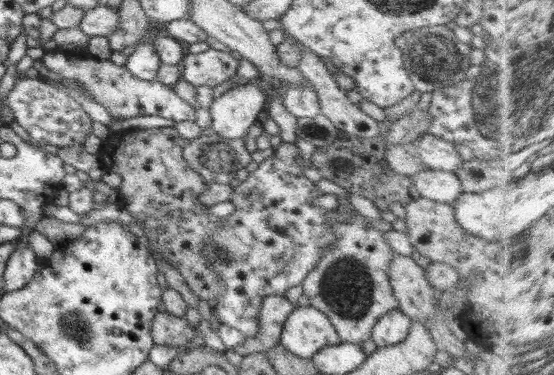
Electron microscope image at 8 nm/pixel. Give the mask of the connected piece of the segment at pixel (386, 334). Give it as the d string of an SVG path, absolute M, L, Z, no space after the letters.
M390 310L380 316L372 329L371 339L377 347L398 344L408 335L411 318L398 310Z

